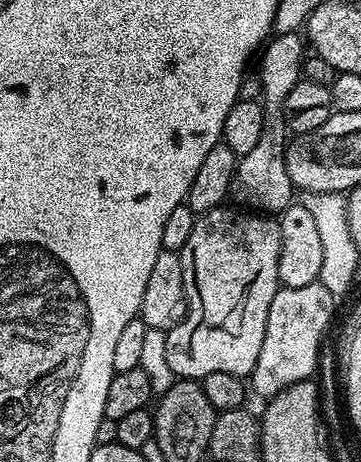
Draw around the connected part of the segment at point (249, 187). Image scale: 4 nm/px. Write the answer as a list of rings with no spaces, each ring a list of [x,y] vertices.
[[[275,36],[266,43],[262,51],[263,59],[257,66],[257,73],[261,76],[263,89],[263,127],[261,140],[253,147],[253,152],[245,152],[235,168],[235,179],[231,181],[231,194],[238,205],[244,209],[276,215],[283,212],[285,207],[292,205],[293,187],[289,180],[289,172],[285,168],[289,130],[284,123],[283,107],[286,97],[293,91],[301,79],[301,71],[305,61],[305,53],[299,47],[298,37]]]

